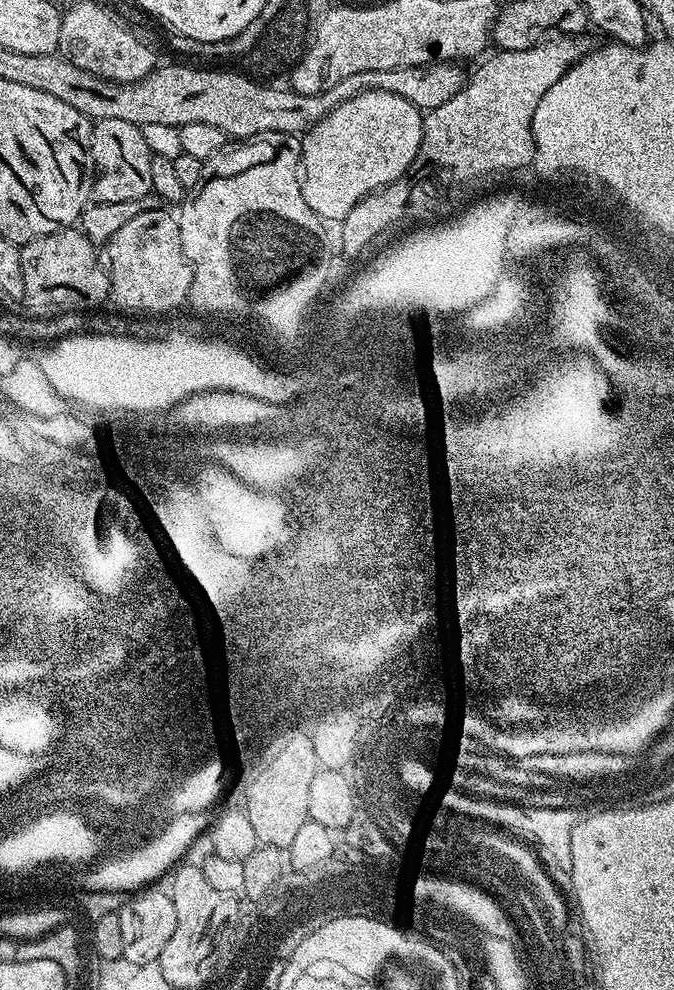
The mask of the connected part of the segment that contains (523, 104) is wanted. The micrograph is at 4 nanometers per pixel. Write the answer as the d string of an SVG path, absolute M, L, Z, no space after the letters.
M553 35L543 42L535 44L526 50L497 51L476 73L467 77L466 83L450 102L430 110L424 116L424 133L420 143L420 152L416 155L420 164L437 164L458 162L467 163L474 158L504 158L508 156L506 166L509 171L516 172L527 158L532 156L532 140L526 129L531 112L538 110L538 102L542 102L542 94L562 78L562 74L569 72L575 64L580 63L589 52L593 51L594 44L588 41L587 35L561 36Z

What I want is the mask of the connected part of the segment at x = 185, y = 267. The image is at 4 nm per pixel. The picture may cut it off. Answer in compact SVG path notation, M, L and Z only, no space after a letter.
M157 206L138 214L138 218L130 218L130 222L103 245L110 296L113 301L116 299L117 309L133 308L131 311L136 314L168 314L171 308L188 300L192 265L182 250L179 219L163 210L168 211Z

